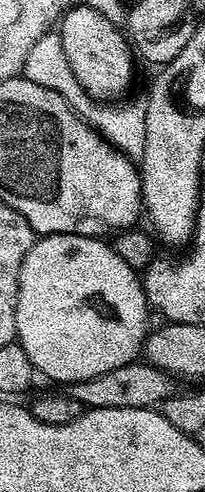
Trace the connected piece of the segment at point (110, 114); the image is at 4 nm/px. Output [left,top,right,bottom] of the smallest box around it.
[22,31,146,159]

